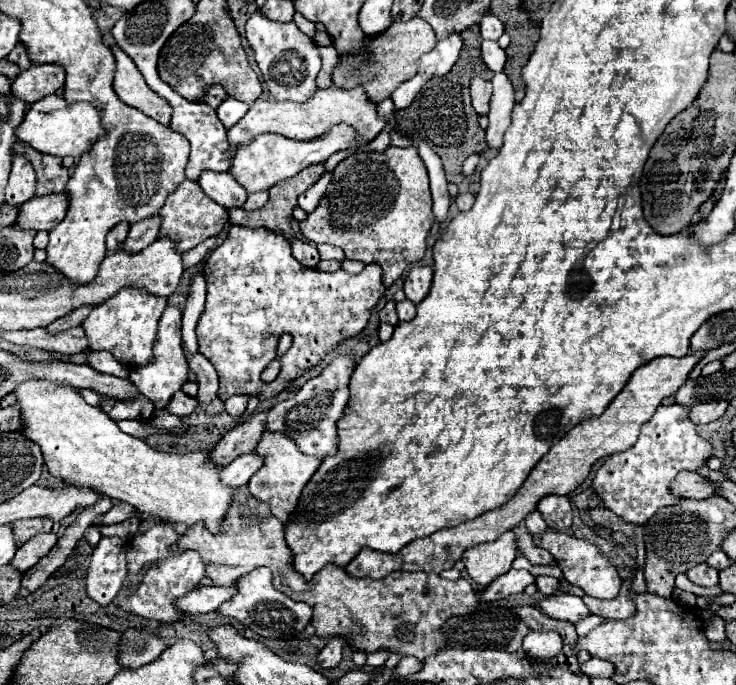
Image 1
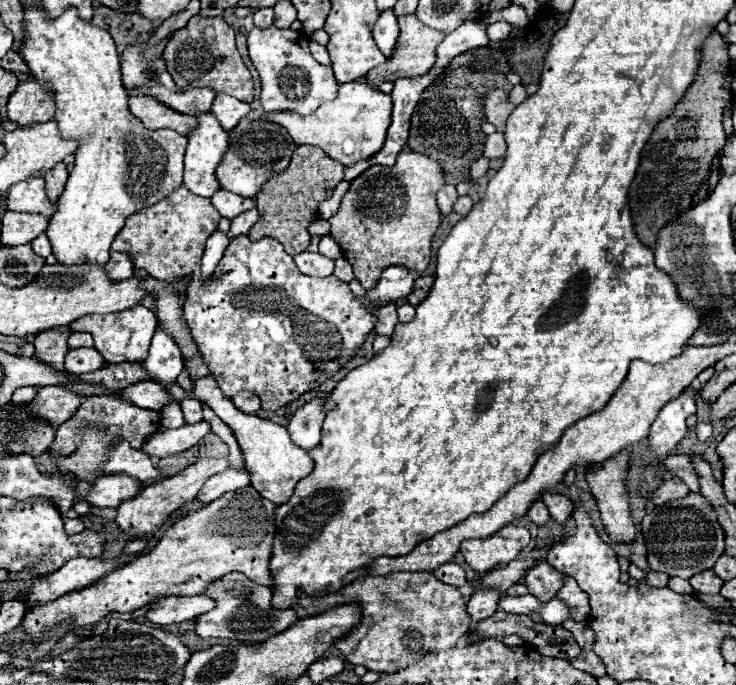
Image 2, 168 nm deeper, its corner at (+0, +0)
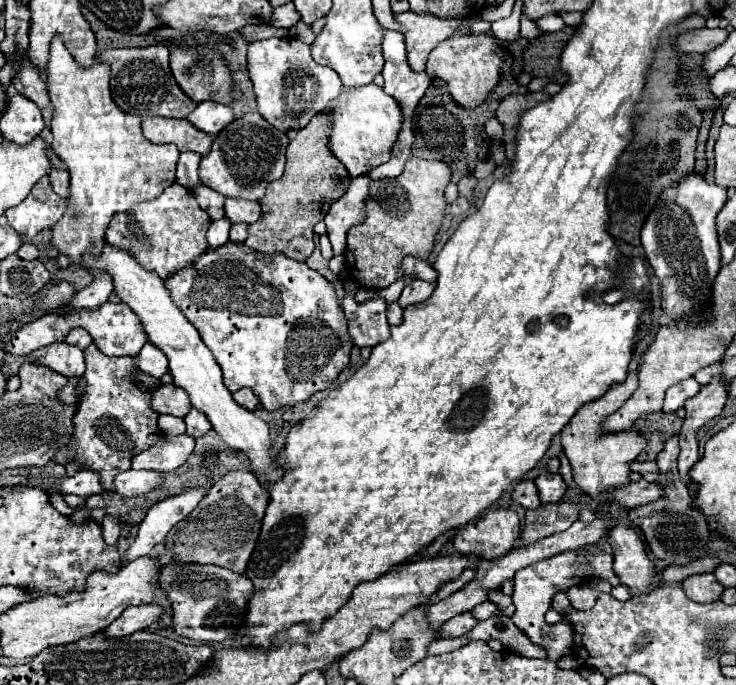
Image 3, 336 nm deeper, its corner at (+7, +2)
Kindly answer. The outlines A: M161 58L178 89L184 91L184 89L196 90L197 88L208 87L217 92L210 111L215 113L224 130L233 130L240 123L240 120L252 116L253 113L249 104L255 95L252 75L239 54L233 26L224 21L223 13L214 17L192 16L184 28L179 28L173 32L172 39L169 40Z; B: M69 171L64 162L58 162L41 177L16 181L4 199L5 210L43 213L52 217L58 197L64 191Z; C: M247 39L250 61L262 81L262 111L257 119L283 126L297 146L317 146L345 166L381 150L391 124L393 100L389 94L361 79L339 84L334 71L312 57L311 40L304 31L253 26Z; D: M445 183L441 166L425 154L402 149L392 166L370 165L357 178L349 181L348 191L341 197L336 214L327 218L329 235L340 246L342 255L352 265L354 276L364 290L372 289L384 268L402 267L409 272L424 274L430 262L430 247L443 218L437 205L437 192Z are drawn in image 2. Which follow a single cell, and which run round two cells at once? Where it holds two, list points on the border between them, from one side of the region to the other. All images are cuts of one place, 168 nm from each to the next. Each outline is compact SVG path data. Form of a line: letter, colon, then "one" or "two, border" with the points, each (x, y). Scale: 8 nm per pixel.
A: two, border (217, 93), (227, 93), (248, 103)
B: two, border (41, 177), (44, 181), (45, 196), (54, 205)
C: two, border (339, 84), (331, 99), (322, 101), (306, 114), (294, 109), (268, 112), (262, 109)
D: one

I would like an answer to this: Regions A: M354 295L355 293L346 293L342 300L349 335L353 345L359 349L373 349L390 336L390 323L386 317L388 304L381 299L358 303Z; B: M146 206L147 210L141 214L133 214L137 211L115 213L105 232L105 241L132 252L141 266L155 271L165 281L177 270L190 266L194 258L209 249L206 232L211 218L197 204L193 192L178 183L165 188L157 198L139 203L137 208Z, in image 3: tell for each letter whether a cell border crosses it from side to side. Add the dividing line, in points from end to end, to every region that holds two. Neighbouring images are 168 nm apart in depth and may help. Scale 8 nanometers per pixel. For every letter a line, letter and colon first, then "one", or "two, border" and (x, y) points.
A: one
B: one

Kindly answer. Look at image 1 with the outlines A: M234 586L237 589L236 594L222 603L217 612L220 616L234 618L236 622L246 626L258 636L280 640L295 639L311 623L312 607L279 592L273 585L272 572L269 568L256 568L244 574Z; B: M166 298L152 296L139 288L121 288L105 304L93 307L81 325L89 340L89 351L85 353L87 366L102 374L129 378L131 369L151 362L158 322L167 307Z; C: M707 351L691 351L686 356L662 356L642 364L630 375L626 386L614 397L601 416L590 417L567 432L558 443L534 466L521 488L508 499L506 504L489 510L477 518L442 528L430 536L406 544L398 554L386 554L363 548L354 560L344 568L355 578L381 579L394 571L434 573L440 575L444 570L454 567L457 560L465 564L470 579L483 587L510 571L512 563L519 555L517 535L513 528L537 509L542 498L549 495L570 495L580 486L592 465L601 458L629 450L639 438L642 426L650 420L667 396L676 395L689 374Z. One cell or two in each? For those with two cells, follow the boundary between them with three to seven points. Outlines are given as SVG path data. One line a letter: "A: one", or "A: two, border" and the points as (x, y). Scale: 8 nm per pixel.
A: one
B: two, border (89, 351), (104, 349), (129, 370)
C: two, border (511, 530), (507, 529), (492, 541), (471, 545), (462, 554), (462, 558)

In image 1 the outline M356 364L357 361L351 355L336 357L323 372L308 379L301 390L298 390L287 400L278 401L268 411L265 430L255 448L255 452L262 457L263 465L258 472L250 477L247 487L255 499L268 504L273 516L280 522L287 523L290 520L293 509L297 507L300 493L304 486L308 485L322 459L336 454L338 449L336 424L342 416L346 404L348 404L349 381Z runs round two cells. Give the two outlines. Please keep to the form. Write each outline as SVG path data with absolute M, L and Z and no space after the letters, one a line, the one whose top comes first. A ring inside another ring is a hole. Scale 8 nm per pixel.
M351 355L336 357L323 372L308 379L301 390L269 409L265 429L288 436L304 454L321 459L336 454L336 424L348 404L349 381L356 364Z
M265 429L260 437L255 452L262 457L263 465L258 472L250 477L247 487L255 499L268 504L276 519L287 523L292 517L293 509L297 507L300 493L304 486L308 485L322 459L304 454L288 436L270 432L268 429Z

